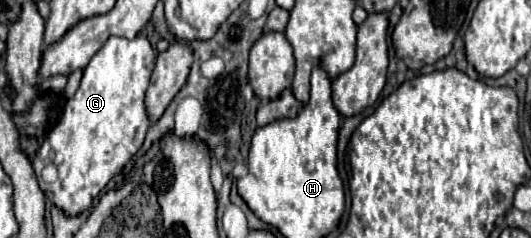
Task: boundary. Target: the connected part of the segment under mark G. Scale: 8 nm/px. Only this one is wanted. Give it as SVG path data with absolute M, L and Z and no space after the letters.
M139 34L135 40L125 40L111 36L105 46L91 58L83 72L83 80L73 98L67 100L59 124L49 130L45 142L41 144L37 158L33 160L33 170L43 192L49 192L51 202L67 216L79 216L85 212L93 198L109 184L109 180L123 172L127 162L139 152L149 128L149 118L145 114L145 92L155 66L155 54L149 40Z

